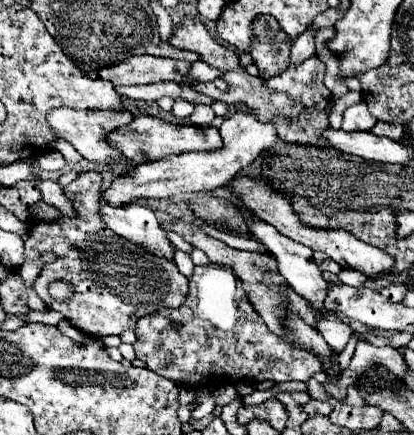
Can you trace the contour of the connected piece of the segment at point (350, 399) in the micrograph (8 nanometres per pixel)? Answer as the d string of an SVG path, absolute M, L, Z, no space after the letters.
M349 386L347 389L347 396L343 400L343 403L352 406L364 406L367 405L367 402L363 398L363 396L357 391L355 386Z

